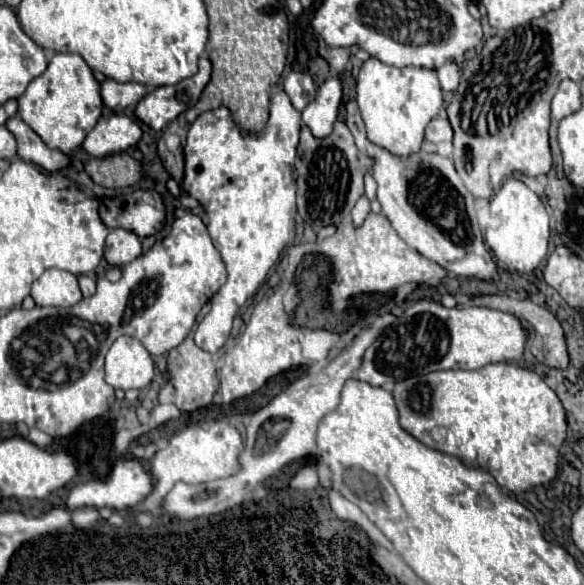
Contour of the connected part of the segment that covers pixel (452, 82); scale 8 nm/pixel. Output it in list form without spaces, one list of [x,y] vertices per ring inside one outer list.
[[[447,63],[443,67],[437,69],[437,75],[439,75],[439,81],[441,81],[441,89],[443,91],[455,91],[457,85],[459,85],[459,67],[455,63]]]

